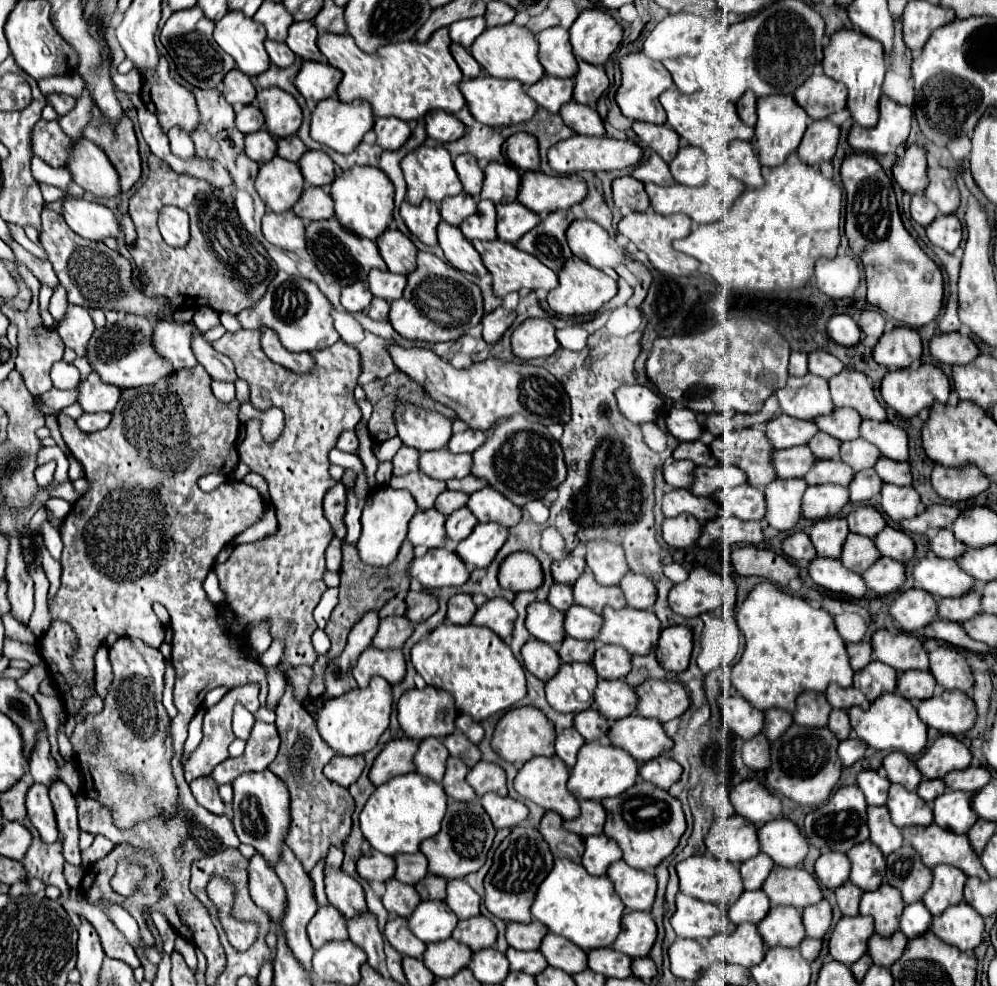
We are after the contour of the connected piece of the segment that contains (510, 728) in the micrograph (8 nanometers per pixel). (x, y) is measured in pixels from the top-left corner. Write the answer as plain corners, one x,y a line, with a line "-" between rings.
519,707
519,709
509,709
497,723
491,739
491,747
495,753
499,753
505,761
511,763
527,763
533,757
551,757
555,755
553,749
555,743
555,727
553,723
539,711
537,707

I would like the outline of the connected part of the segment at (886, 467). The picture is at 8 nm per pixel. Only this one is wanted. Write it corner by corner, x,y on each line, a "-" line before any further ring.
879,457
873,469
879,473
879,477
881,477
885,483
911,485
909,463
899,463
899,461
891,461
891,459
887,459
887,457

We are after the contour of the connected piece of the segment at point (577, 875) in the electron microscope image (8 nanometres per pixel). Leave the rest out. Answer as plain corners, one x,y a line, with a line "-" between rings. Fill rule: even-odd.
557,859
555,867
547,879
539,885
535,901
531,905
531,915
539,919
551,933
557,933
583,951
597,947
611,947
615,935
621,929
623,903
617,897
611,881
603,877
589,875
583,865
573,863
571,859

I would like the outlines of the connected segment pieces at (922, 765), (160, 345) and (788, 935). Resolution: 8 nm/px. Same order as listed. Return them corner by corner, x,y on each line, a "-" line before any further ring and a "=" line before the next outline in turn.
941,735
935,743
921,755
917,767
923,779
941,779
943,775
965,769
971,763
969,749
953,735
=
157,321
153,325
155,351
163,359
169,359
175,371
197,365
197,359
191,351
191,333
193,333
193,327
189,323
=
773,907
757,929
767,947
797,947
805,937
801,911
795,907

